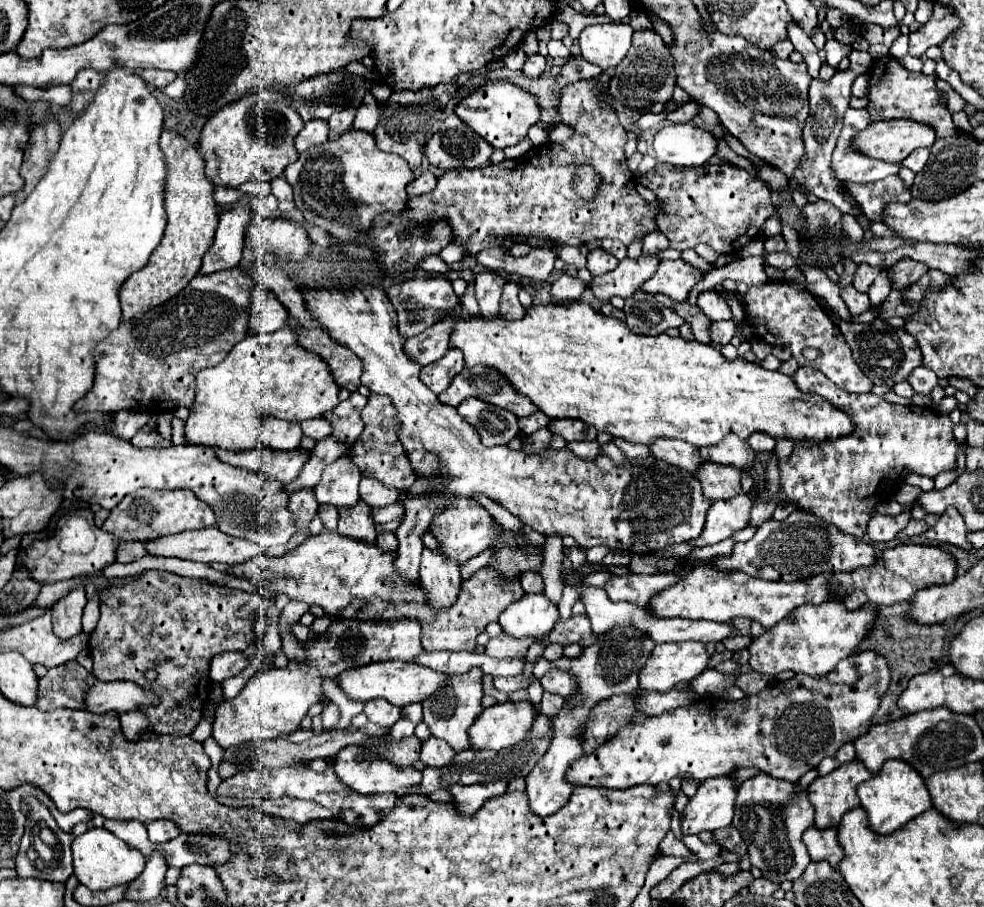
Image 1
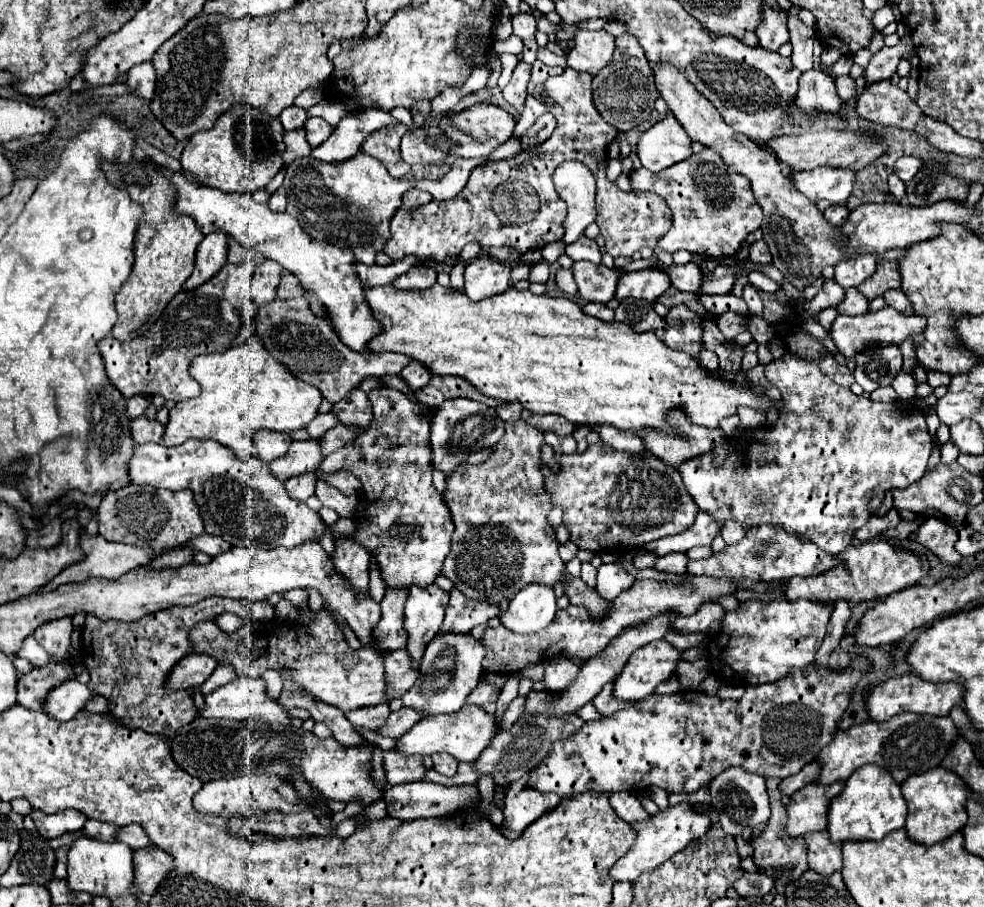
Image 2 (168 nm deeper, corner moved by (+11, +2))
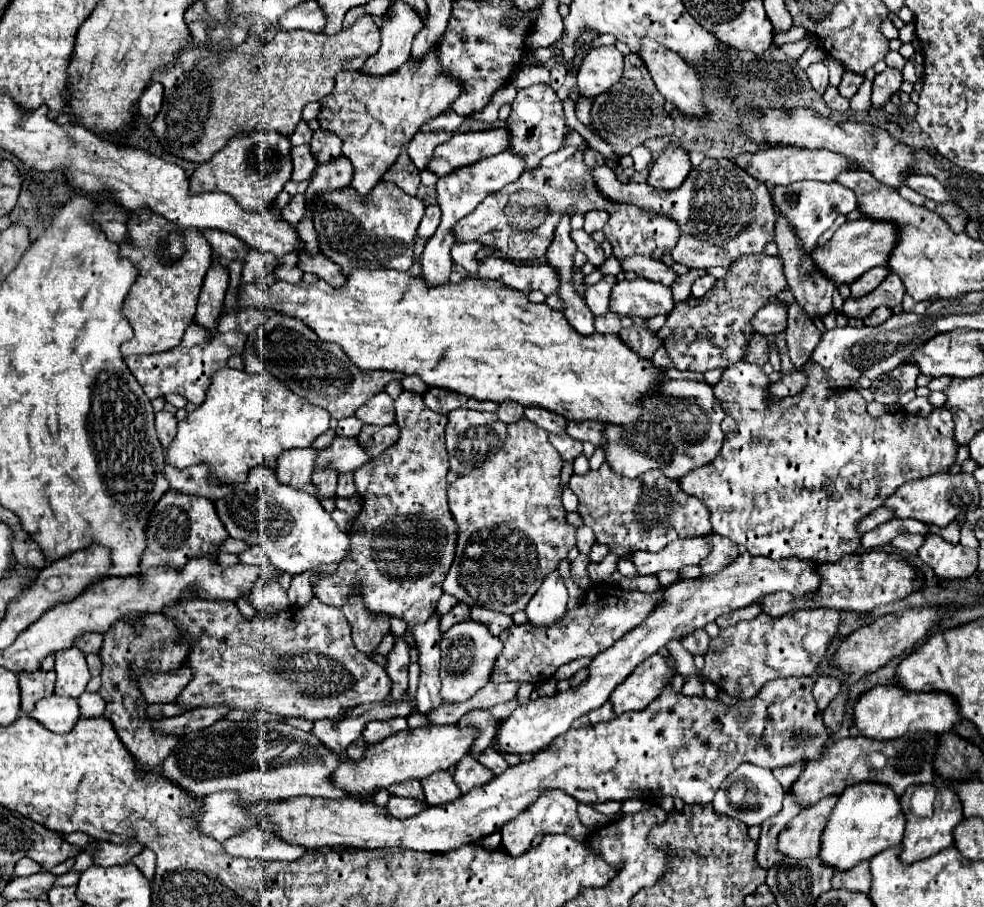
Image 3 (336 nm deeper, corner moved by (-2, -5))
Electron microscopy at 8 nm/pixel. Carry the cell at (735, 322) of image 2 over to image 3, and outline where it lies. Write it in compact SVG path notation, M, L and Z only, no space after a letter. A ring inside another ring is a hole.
M767 304L751 318L751 328L763 336L779 334L787 328L787 310L781 304Z

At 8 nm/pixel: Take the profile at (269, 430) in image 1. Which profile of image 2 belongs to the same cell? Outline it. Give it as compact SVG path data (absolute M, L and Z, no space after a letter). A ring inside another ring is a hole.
M260 431L256 435L256 457L260 457L266 463L272 463L274 459L280 459L286 455L292 439L290 435L274 433L274 431Z

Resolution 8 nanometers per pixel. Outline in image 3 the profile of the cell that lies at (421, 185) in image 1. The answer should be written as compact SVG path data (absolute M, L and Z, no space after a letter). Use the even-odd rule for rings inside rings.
M427 206L425 210L425 216L417 228L417 234L421 238L431 238L431 234L435 234L437 226L441 222L441 214L439 214L439 206Z

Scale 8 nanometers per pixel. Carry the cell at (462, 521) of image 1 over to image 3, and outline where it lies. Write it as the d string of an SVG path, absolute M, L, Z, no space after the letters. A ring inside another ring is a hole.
M403 390L395 400L395 424L401 430L399 442L391 450L371 458L367 466L355 470L355 486L363 498L363 510L349 528L351 554L339 564L335 574L321 574L321 580L313 588L313 594L329 606L341 608L355 584L363 586L365 606L373 612L385 612L403 618L409 626L425 622L437 608L437 600L443 594L441 584L451 568L457 542L457 526L447 506L447 450L445 450L445 414L427 410L423 398L415 392Z

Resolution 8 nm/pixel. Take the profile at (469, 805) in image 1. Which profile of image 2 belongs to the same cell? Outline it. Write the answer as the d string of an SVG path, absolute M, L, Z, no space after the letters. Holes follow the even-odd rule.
M402 783L402 785L386 785L382 799L386 801L386 811L390 817L400 819L400 821L414 821L414 819L424 819L424 817L444 817L448 813L458 811L464 807L470 799L478 797L478 787L476 785L454 785L454 787L444 787L438 783Z

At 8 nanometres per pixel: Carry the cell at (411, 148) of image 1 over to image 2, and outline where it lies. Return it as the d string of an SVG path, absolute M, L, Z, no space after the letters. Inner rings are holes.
M398 125L390 131L378 131L376 135L370 135L370 139L366 139L366 143L362 145L362 149L384 163L384 167L390 171L392 177L404 177L410 171L410 165L402 163L400 151L398 151L398 143L402 139L402 135L406 133L406 125Z

